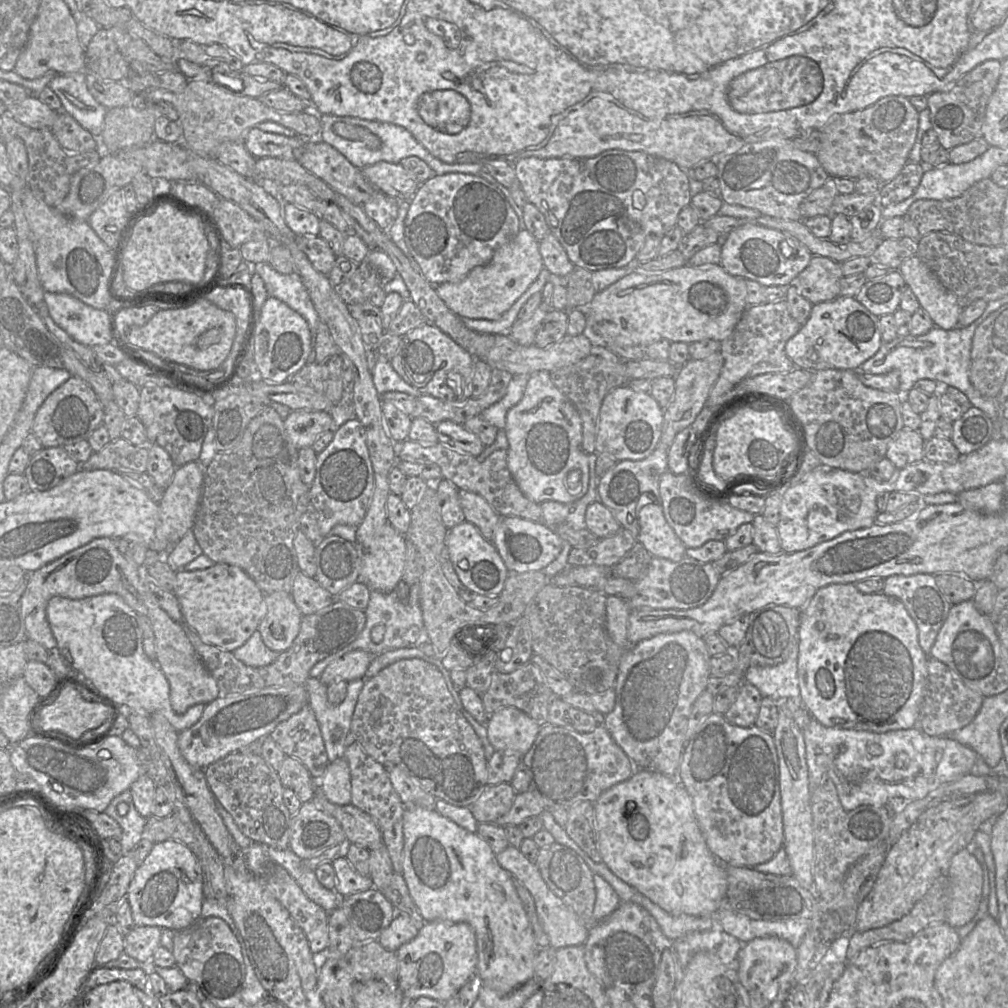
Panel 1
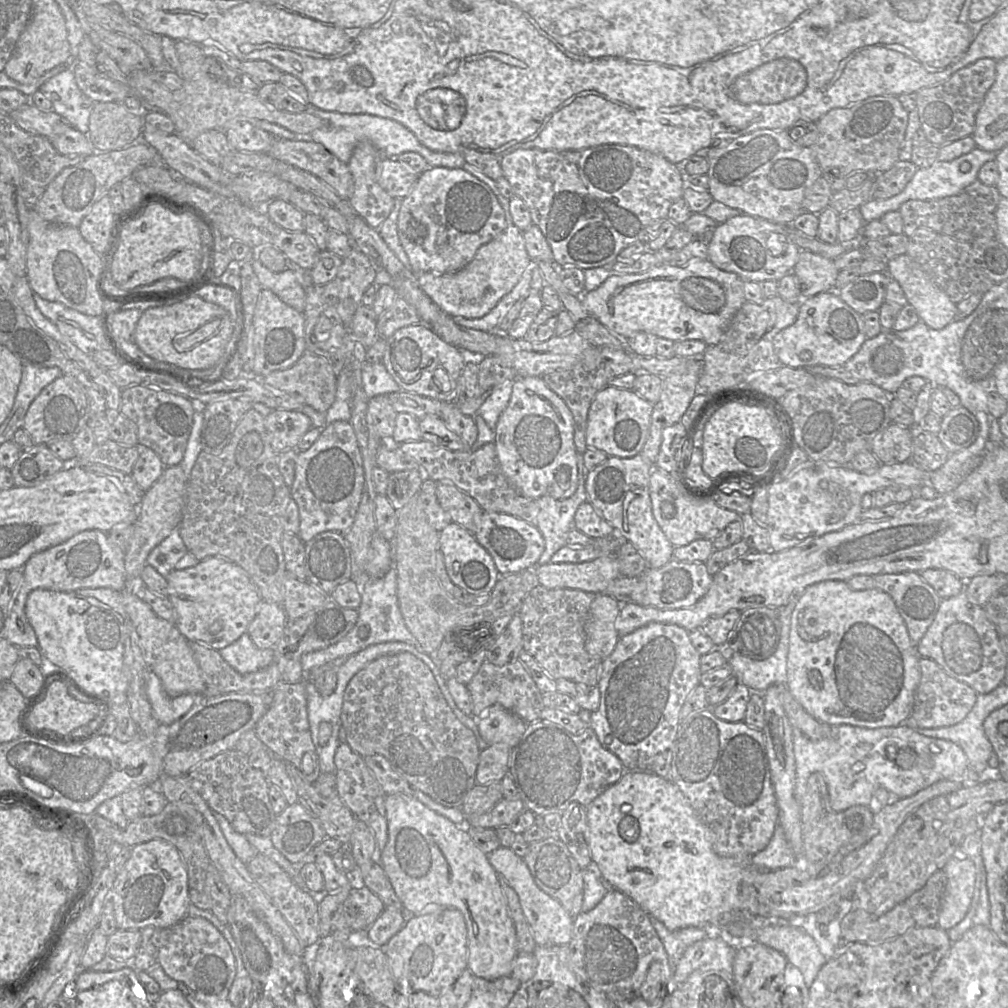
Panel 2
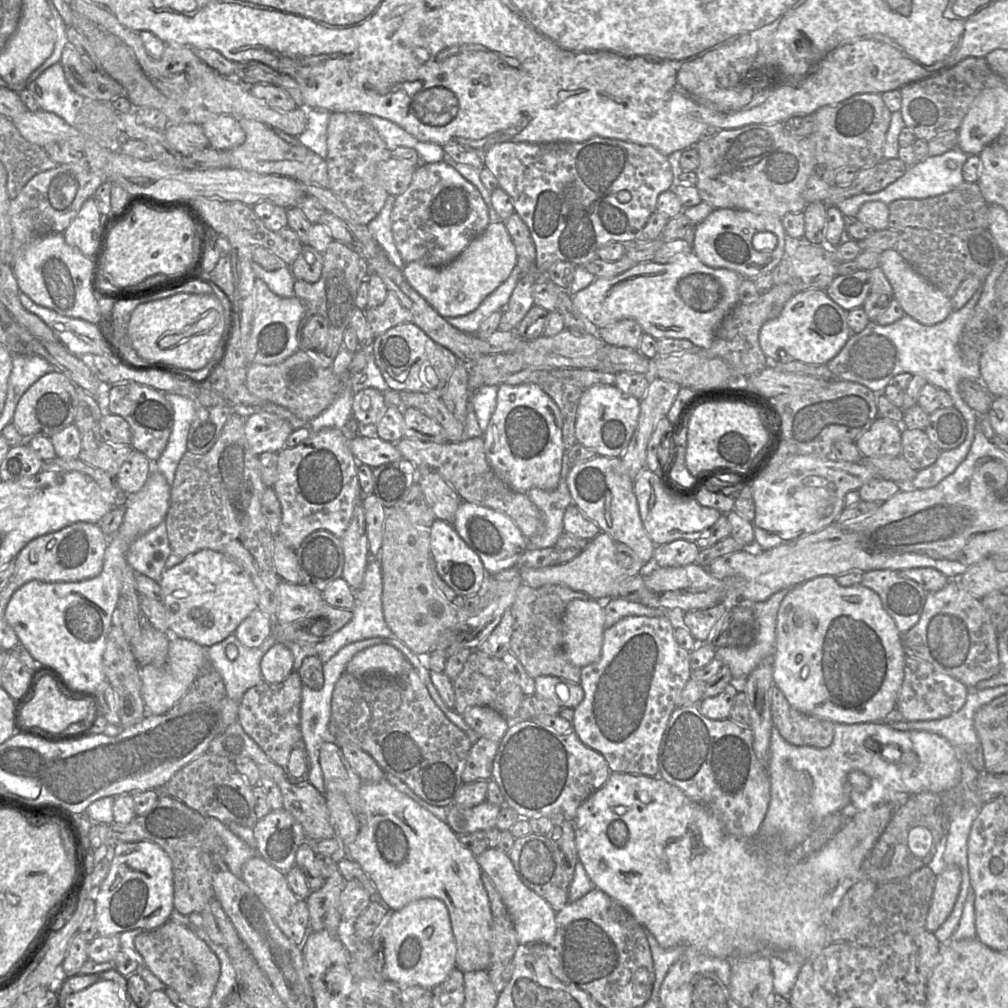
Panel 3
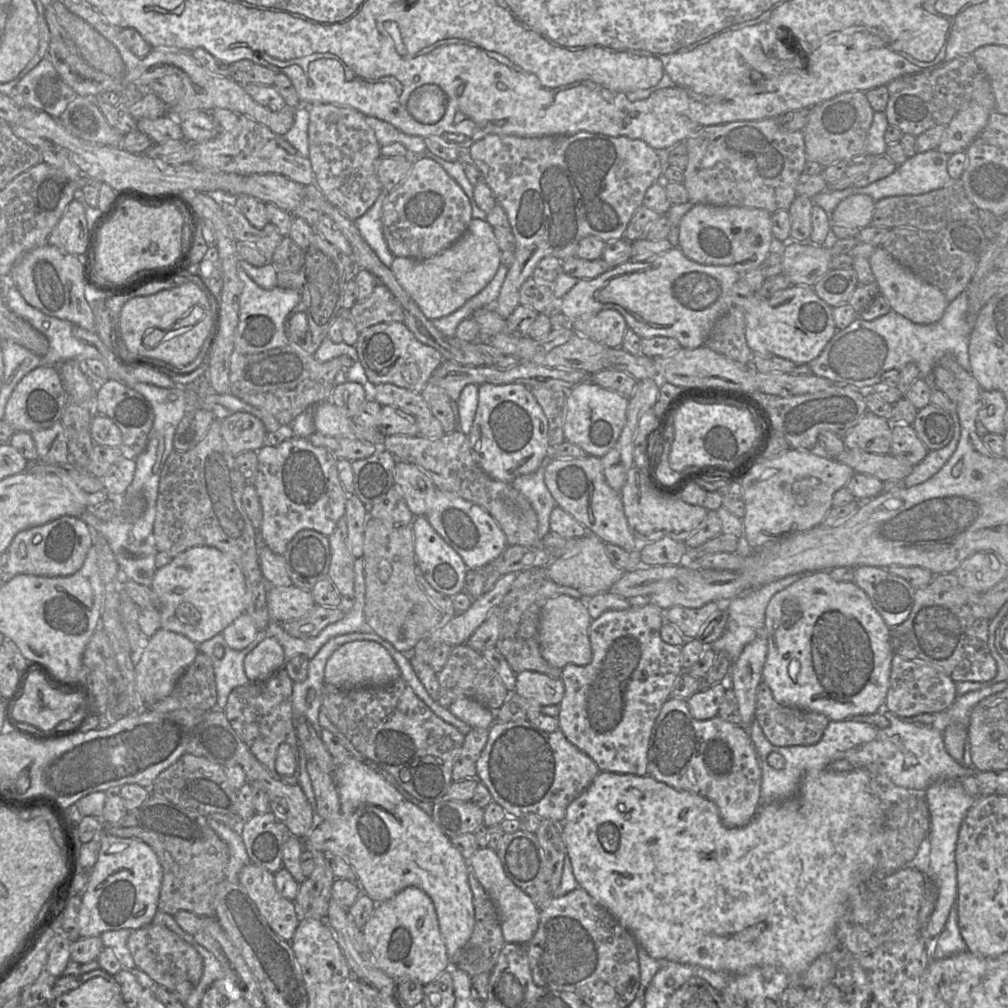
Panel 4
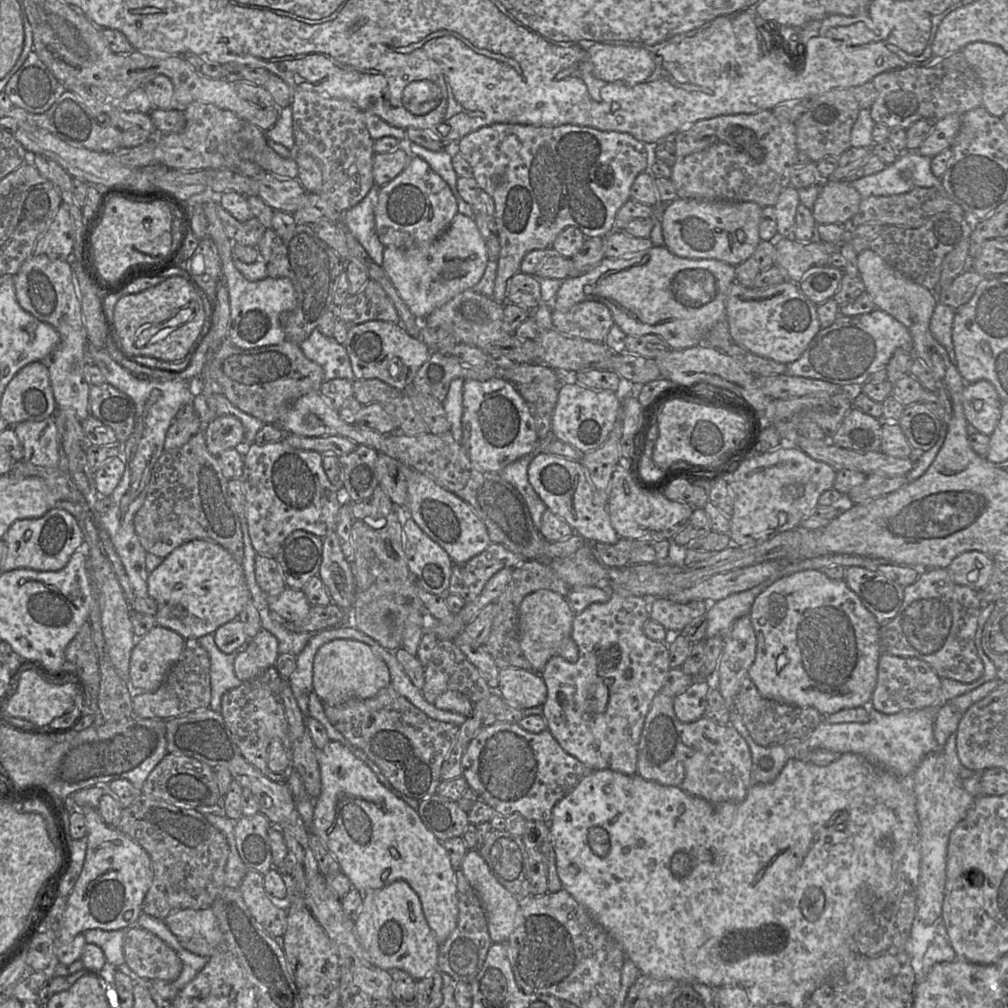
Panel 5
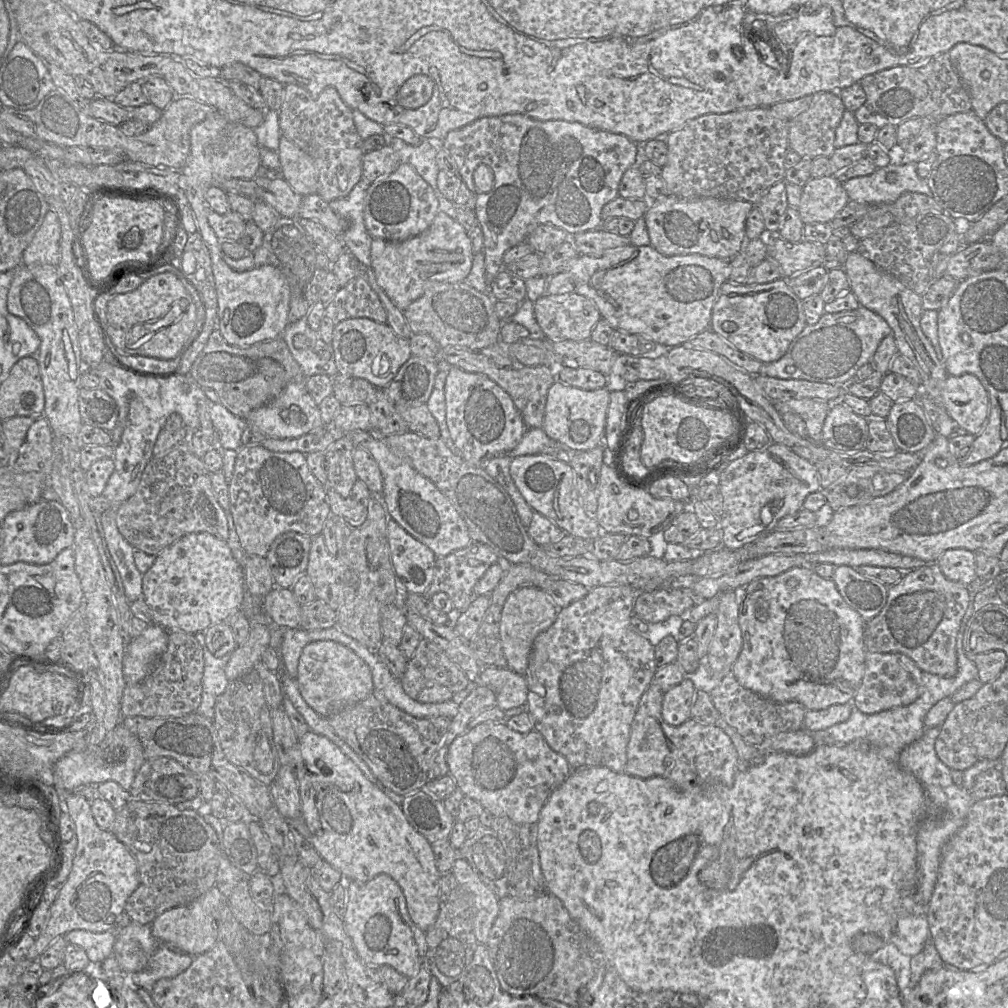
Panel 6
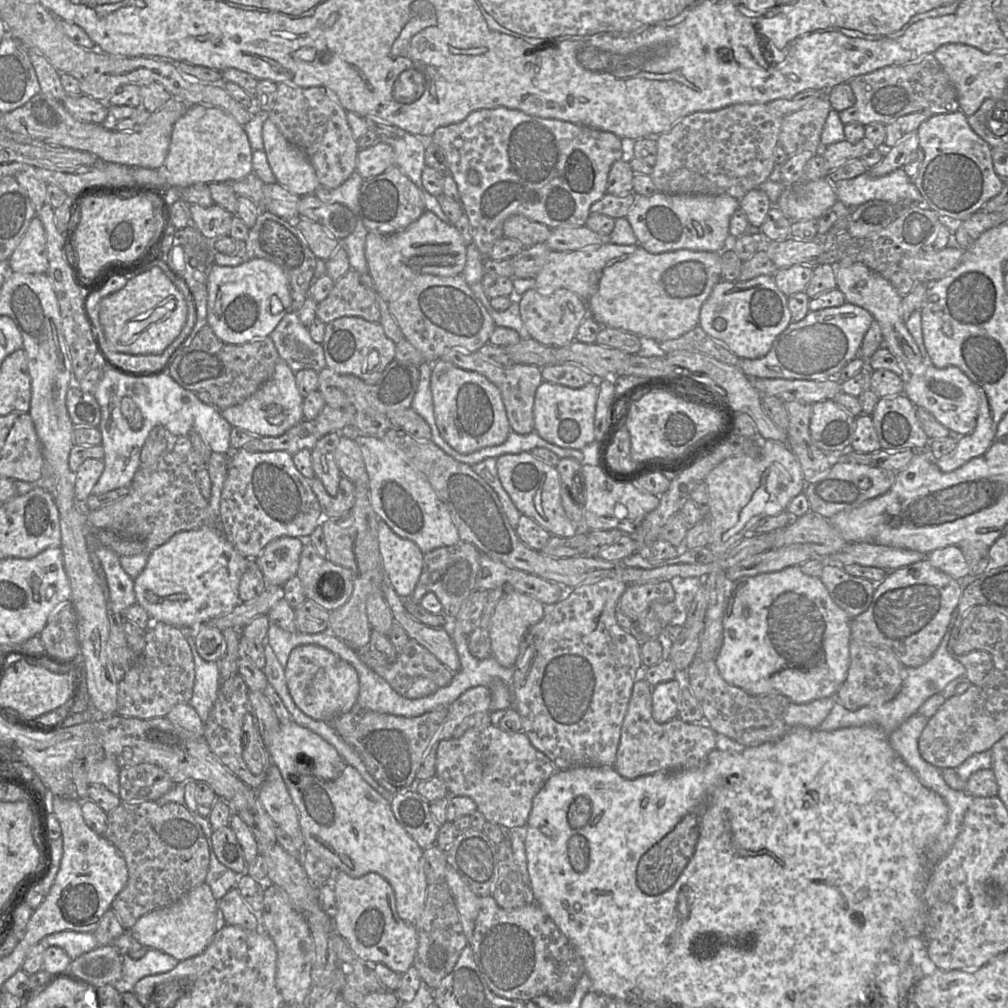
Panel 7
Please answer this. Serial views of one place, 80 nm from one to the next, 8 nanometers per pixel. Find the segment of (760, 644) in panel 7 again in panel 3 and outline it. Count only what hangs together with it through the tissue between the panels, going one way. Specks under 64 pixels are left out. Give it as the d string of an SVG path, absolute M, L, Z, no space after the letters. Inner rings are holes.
M818 576L790 589L781 601L777 612L776 642L772 656L773 682L774 686L782 691L790 705L804 714L824 718L833 723L884 722L895 713L896 701L904 676L905 659L902 634L895 621L883 608L879 596L861 584L842 586L833 576Z

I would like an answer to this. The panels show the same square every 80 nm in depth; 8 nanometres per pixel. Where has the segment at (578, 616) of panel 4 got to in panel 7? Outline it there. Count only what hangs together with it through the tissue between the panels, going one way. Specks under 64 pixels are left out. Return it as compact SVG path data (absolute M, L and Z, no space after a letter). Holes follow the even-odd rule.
M508 591L498 602L490 620L492 658L506 668L512 668L520 652L521 641L527 630L539 622L545 612L545 605L537 599L516 591Z

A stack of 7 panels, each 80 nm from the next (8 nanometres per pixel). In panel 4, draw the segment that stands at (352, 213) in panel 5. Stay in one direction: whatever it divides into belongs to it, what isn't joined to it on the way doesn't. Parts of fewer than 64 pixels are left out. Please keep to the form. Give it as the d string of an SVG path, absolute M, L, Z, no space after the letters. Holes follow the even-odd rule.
M383 191L373 206L355 220L362 237L386 266L390 267L395 256L389 250L382 229L382 208L388 192Z

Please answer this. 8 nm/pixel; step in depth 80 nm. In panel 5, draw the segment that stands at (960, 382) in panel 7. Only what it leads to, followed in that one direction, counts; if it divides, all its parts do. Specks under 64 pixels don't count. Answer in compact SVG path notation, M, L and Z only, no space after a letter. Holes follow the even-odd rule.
M990 382L967 383L963 391L963 408L970 425L980 433L992 434L1001 416L1001 401Z

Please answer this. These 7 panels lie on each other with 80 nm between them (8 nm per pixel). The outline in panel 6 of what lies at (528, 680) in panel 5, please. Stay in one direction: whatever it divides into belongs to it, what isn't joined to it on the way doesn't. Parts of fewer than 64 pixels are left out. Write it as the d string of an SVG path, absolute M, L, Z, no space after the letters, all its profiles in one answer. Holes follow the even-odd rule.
M485 667L475 683L491 688L496 695L497 707L503 711L519 708L527 702L525 676L509 668Z

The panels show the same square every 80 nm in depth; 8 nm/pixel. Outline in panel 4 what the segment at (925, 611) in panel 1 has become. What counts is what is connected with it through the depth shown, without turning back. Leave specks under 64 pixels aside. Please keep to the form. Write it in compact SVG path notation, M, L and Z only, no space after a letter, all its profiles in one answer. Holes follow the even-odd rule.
M859 566L855 568L853 583L867 594L890 628L908 618L916 588L905 579L891 574L886 568Z

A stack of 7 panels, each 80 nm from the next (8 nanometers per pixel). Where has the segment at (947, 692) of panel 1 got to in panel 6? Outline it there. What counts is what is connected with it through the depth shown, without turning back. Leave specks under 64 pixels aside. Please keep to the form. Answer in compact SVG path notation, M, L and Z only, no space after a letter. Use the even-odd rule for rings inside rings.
M865 653L865 671L852 706L860 712L869 714L913 703L921 691L923 671L909 657L898 653Z

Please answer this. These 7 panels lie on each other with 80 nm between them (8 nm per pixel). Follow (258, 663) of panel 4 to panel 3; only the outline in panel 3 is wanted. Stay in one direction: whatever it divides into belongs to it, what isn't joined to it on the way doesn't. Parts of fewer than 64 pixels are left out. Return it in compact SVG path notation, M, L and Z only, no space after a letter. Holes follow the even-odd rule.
M281 643L274 644L260 662L261 680L265 683L280 682L297 673L290 650Z

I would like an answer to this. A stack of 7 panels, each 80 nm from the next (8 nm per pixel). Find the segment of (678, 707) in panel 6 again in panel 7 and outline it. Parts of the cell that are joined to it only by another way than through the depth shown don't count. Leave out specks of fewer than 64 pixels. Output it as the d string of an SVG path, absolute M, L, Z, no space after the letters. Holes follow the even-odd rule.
M663 682L652 691L652 716L658 723L666 723L677 718L680 700L679 682Z

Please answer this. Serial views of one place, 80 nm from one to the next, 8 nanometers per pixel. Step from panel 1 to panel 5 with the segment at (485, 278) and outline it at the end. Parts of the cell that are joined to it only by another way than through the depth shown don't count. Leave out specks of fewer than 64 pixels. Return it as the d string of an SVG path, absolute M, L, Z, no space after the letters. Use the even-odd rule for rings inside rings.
M458 213L433 242L410 249L385 247L382 268L416 318L425 318L456 295L472 289L489 262L486 241L473 217Z

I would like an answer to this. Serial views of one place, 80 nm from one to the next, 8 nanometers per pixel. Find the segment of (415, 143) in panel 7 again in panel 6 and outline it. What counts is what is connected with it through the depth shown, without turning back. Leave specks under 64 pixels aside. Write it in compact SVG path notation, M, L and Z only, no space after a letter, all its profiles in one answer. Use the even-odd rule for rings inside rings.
M423 139L418 145L393 140L389 143L389 146L394 147L399 153L402 163L412 165L417 173L434 189L436 189L437 176L440 171L436 163L439 145L426 139Z

